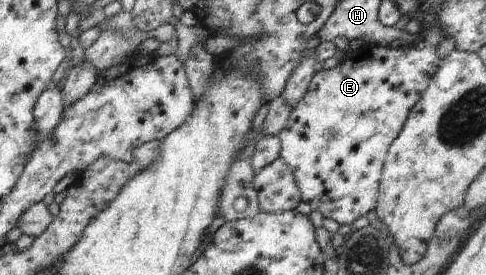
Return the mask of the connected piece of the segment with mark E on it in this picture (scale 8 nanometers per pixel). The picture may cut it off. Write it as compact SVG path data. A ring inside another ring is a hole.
M423 26L419 36L425 42L423 44L416 44L414 47L390 48L382 46L381 44L366 43L365 47L347 56L337 67L331 68L330 70L322 69L313 76L305 97L292 109L287 127L278 135L282 141L280 157L287 162L287 165L290 165L294 169L294 176L296 177L296 182L302 195L302 201L307 202L312 210L319 211L323 217L334 219L341 225L353 225L359 217L363 217L363 215L371 213L373 209L377 209L380 201L381 182L384 178L384 165L387 161L389 150L393 142L396 141L399 134L404 130L413 107L421 101L423 94L431 85L433 77L440 70L442 60L437 55L437 46L444 39L442 35L443 33L438 28L429 30Z

